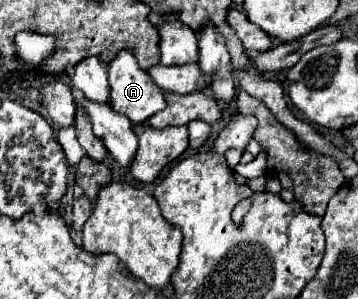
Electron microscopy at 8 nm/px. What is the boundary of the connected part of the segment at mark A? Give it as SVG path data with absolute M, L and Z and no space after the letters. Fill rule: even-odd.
M120 52L108 66L108 80L110 80L110 104L112 110L124 114L132 120L132 124L144 124L150 116L166 108L164 92L154 84L150 74L138 66L132 52Z

